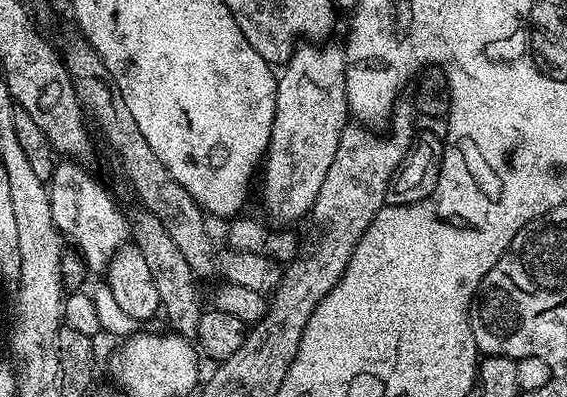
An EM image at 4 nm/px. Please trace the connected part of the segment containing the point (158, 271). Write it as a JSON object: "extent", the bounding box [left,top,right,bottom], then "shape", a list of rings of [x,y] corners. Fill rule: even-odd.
{"extent":[131,209,203,336],"shape":[[[137,209],[134,215],[131,215],[131,239],[143,253],[143,258],[147,261],[147,266],[151,268],[151,277],[155,280],[155,289],[159,289],[160,310],[165,311],[165,319],[170,323],[169,327],[181,336],[196,336],[199,327],[199,317],[203,310],[201,304],[201,295],[197,292],[199,279],[193,274],[191,266],[179,251],[179,246],[163,229],[163,221],[155,217],[144,209]]]}

